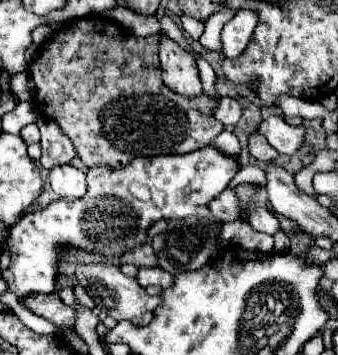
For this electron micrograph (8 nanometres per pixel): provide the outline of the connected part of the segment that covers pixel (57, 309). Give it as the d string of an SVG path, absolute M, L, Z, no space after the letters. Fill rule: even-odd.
M30 294L28 298L22 298L20 302L28 310L32 310L36 316L50 320L60 330L62 330L62 326L70 326L68 314L74 314L74 310L64 306L58 294Z

